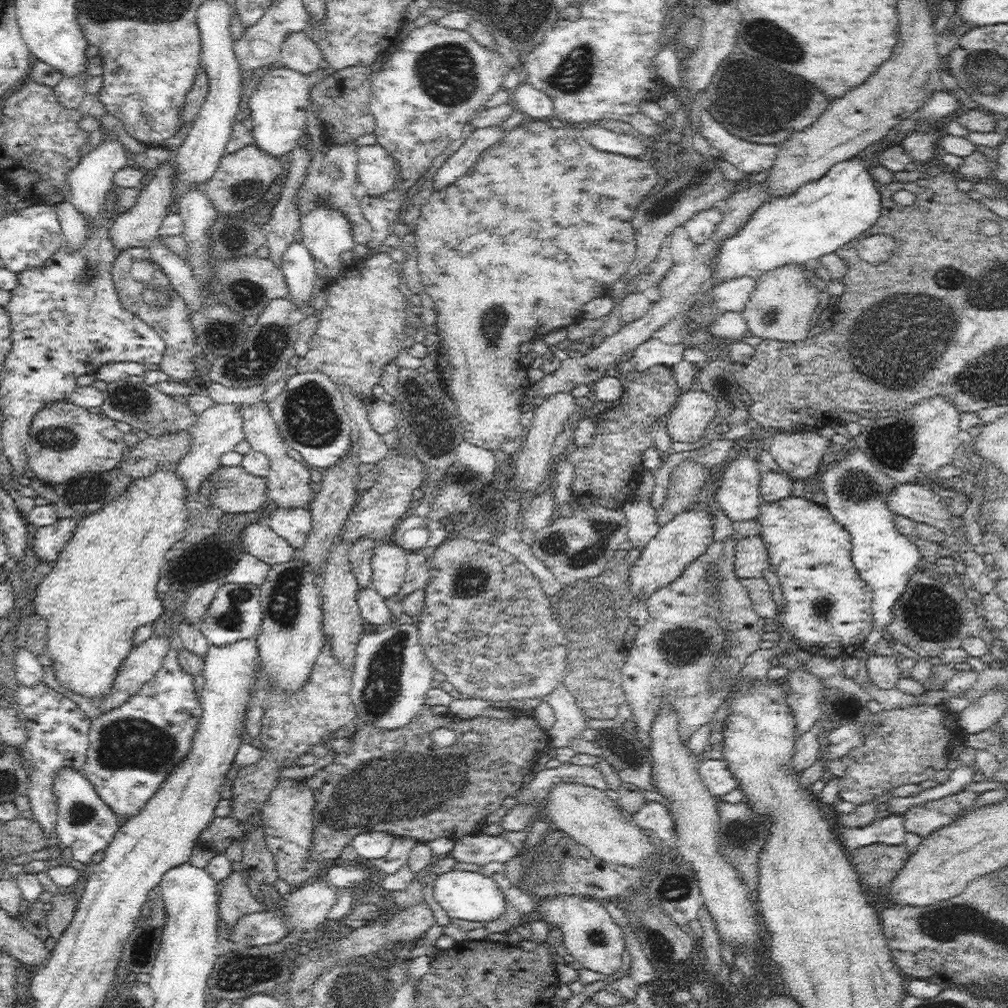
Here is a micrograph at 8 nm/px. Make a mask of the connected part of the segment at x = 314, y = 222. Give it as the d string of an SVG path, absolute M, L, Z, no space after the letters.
M316 206L310 209L304 216L301 216L299 229L302 231L303 236L301 243L312 253L314 260L324 262L327 267L339 267L339 264L343 261L340 254L346 252L346 250L353 250L358 256L361 254L359 245L352 237L350 221L336 207Z

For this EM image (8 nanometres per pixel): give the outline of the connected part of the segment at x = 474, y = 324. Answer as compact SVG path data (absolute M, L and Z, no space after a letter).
M547 119L545 120L531 120L525 121L519 128L515 130L508 131L496 142L496 144L492 144L486 150L482 151L480 154L480 158L475 161L474 166L468 169L468 172L461 176L454 182L454 184L448 184L446 188L442 188L442 190L438 190L438 192L434 191L433 194L428 198L428 202L420 207L419 217L414 222L414 227L412 233L415 234L415 244L416 244L416 252L417 252L417 267L419 268L419 280L418 282L423 285L423 291L428 293L432 300L435 302L436 310L438 310L438 316L436 316L436 326L437 326L437 334L440 336L440 350L437 351L437 366L436 370L440 372L441 379L440 384L444 388L444 392L447 393L447 396L453 400L453 404L457 408L457 412L459 412L459 423L461 426L461 432L463 436L463 440L488 449L488 450L496 450L500 449L502 443L505 440L523 437L526 433L525 427L520 423L520 418L522 418L522 412L520 408L523 406L523 396L525 390L531 385L529 379L526 377L526 373L522 374L517 371L520 370L520 354L519 351L520 344L522 342L534 342L539 339L543 339L543 337L549 334L551 331L556 331L557 329L562 329L567 327L572 323L579 322L582 318L584 318L583 314L583 306L587 302L590 302L592 298L598 298L598 296L604 296L606 294L606 290L614 284L615 281L621 279L623 277L624 272L628 270L628 266L632 263L632 260L635 259L636 254L636 233L634 233L634 225L632 225L632 214L634 214L634 210L638 208L640 202L646 199L646 196L653 192L654 186L657 184L658 174L656 173L656 169L652 167L653 160L652 157L643 157L643 158L632 158L629 156L624 156L618 153L606 152L602 150L598 150L594 148L583 135L582 129L577 129L574 126L566 125L563 128L552 128L548 124Z

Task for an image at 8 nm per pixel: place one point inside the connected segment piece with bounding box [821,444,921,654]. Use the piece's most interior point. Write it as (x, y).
(855, 489)

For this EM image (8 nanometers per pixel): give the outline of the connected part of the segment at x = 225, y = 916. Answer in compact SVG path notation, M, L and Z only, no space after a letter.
M232 870L232 874L218 884L219 918L231 929L244 915L260 912L264 903L252 896L245 874Z

